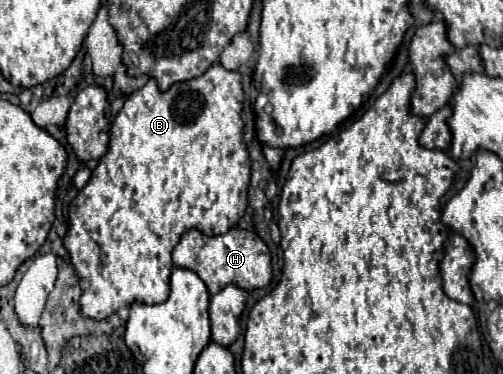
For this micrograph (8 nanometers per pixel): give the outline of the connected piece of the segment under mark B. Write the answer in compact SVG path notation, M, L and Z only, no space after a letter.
M213 63L203 75L181 81L171 85L167 91L161 91L157 87L157 81L151 77L141 89L133 91L123 109L117 113L111 125L111 141L107 153L99 159L97 167L91 173L91 179L87 185L79 191L79 195L73 199L73 205L69 209L69 233L65 237L65 247L69 251L71 263L79 275L79 279L85 283L85 291L81 295L81 313L93 319L105 319L111 313L115 313L119 307L129 307L131 303L163 303L169 297L169 275L173 269L171 261L171 251L177 245L179 237L189 231L189 229L199 229L205 235L221 235L227 233L231 227L237 225L237 221L243 217L247 209L247 187L249 187L249 177L251 177L251 161L249 161L249 151L243 141L243 85L241 85L241 73L239 71L229 71L221 63Z

